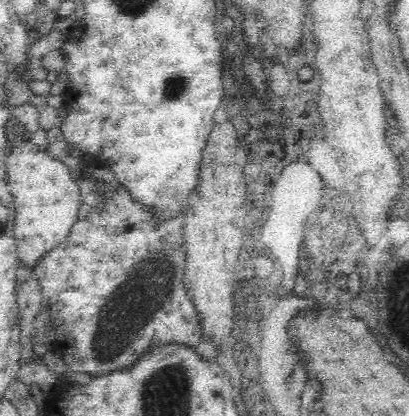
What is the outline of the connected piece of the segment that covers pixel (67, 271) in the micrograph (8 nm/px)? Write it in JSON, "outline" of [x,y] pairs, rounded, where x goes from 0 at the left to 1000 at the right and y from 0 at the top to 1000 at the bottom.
{"outline":[[[281,433],[257,438],[249,452],[232,452],[230,466],[240,469],[235,483],[244,490],[210,500],[200,524],[178,541],[164,575],[108,608],[81,642],[100,683],[103,750],[120,762],[120,772],[139,803],[137,827],[127,841],[152,856],[169,889],[237,904],[325,877],[340,856],[359,839],[374,839],[377,832],[447,825],[477,834],[491,822],[496,796],[491,791],[491,760],[487,760],[482,736],[472,731],[469,716],[460,712],[447,675],[455,642],[455,603],[447,575],[455,510],[443,505],[418,522],[401,522],[399,514],[374,510],[374,500],[325,481],[323,464],[306,452],[306,445]]]}

